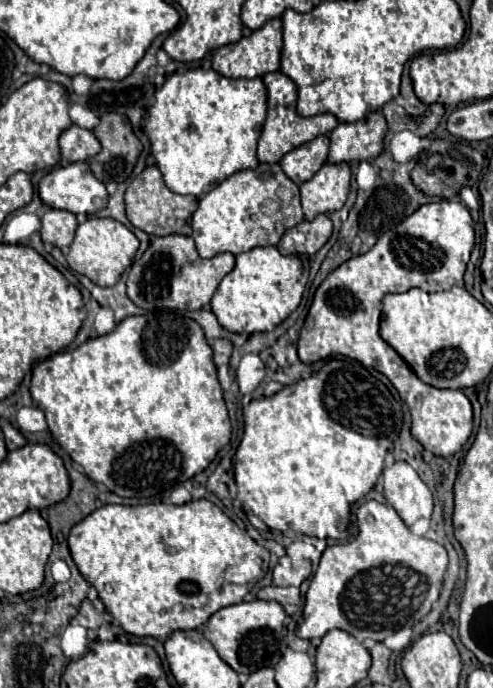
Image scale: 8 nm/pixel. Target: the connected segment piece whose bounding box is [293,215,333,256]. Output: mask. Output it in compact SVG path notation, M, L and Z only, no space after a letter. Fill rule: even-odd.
M317 215L313 221L303 221L297 227L293 227L305 235L305 243L303 248L298 250L297 255L305 254L308 256L315 255L331 237L333 231L333 223L327 215Z

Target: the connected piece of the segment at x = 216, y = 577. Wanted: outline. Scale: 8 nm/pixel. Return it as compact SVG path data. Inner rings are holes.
M207 499L185 505L103 505L77 523L69 533L69 551L79 573L97 589L99 599L113 619L131 635L165 641L177 629L197 629L223 607L237 605L261 581L267 571L263 555L270 552L257 544L217 505Z

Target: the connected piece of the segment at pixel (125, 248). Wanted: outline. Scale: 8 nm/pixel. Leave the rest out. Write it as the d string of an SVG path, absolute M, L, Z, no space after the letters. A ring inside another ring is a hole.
M91 217L77 227L71 251L67 253L67 263L73 271L87 275L99 287L111 287L119 281L121 273L133 263L133 257L139 249L139 239L123 223L115 219Z

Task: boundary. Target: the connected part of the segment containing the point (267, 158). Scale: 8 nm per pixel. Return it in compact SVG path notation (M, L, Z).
M281 71L267 73L263 77L263 83L269 93L269 99L267 99L269 107L267 107L267 119L263 125L263 133L259 139L259 149L257 149L257 157L261 163L277 163L291 149L295 149L319 135L325 135L325 133L329 135L337 127L339 121L331 113L321 113L321 115L313 115L313 117L301 117L297 113L297 87L285 73L281 73Z

